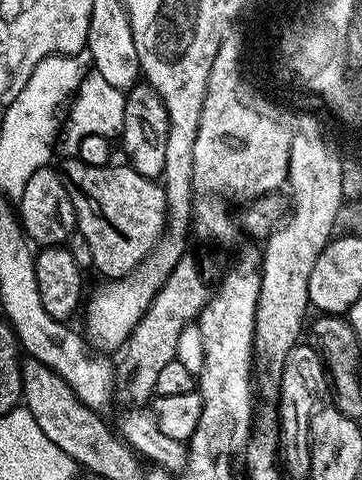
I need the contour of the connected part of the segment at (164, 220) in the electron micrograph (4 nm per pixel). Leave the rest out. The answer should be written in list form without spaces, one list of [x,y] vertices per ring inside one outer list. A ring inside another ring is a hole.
[[[67,156],[63,166],[61,165],[61,173],[68,187],[76,195],[84,194],[99,209],[100,220],[108,222],[127,241],[127,243],[98,241],[94,243],[94,269],[100,275],[106,270],[132,273],[142,263],[139,261],[160,245],[168,225],[167,196],[162,185],[154,178],[141,176],[131,169],[130,165],[115,165],[90,166],[77,156]]]

